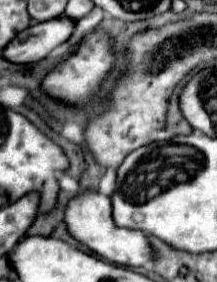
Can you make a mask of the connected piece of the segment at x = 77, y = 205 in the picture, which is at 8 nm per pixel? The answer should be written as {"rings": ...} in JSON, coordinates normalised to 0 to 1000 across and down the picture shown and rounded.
{"rings":[[[392,674],[382,688],[327,702],[300,730],[300,766],[290,766],[318,830],[392,865],[419,894],[438,894],[465,915],[493,915],[521,936],[558,943],[677,943],[705,915],[705,887],[677,858],[677,837],[641,816],[594,816],[594,809],[539,809],[512,773],[512,709],[447,681],[447,674]]]}

